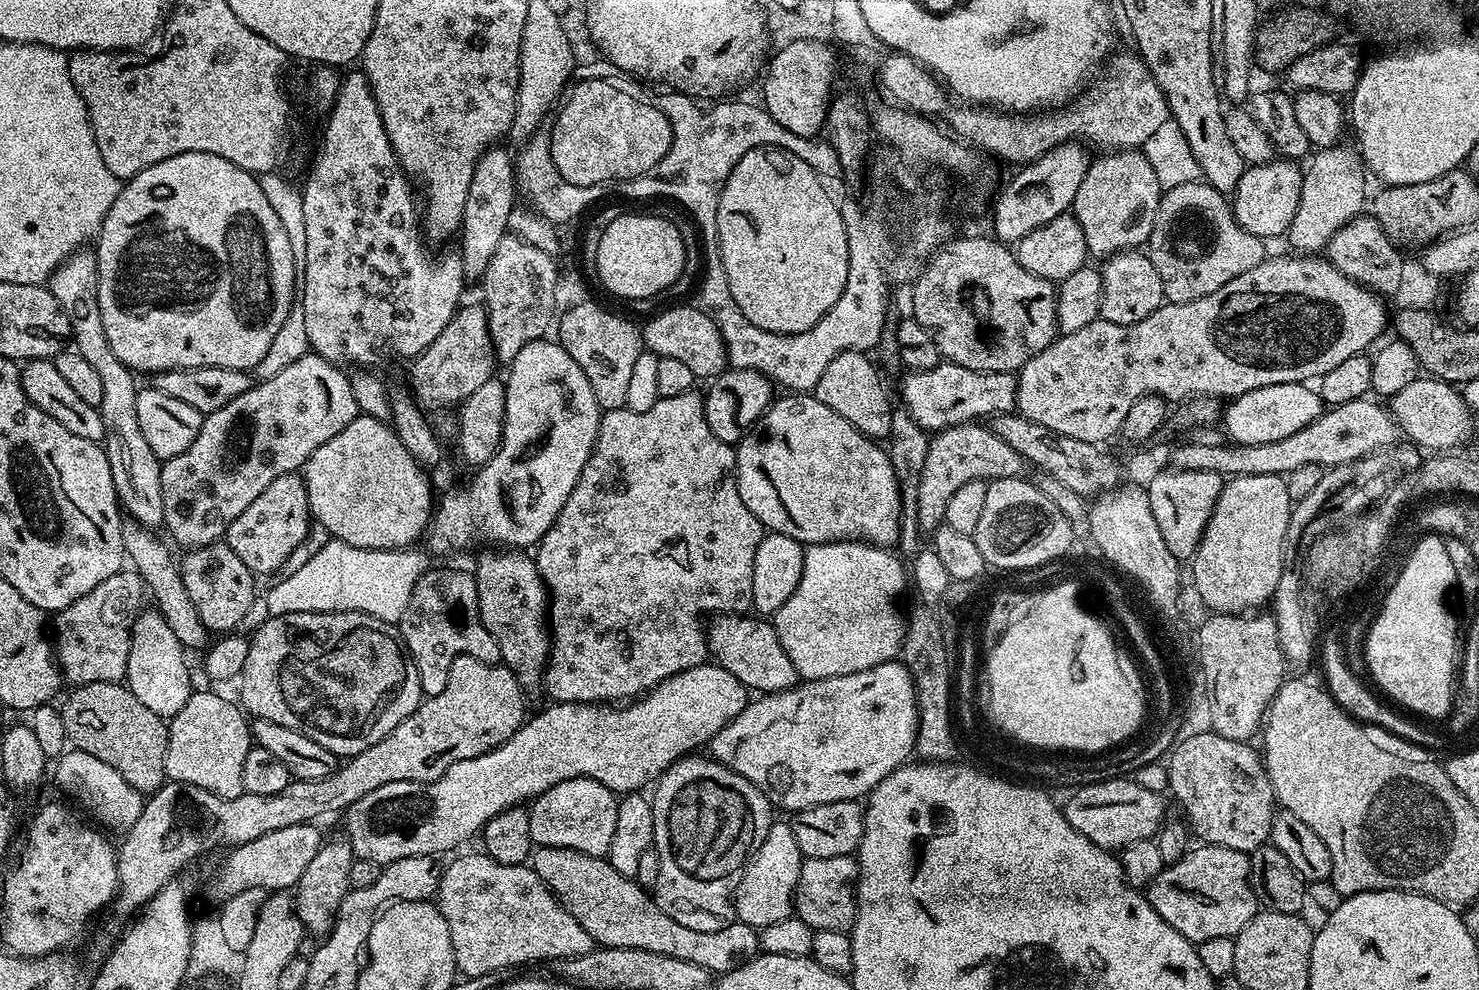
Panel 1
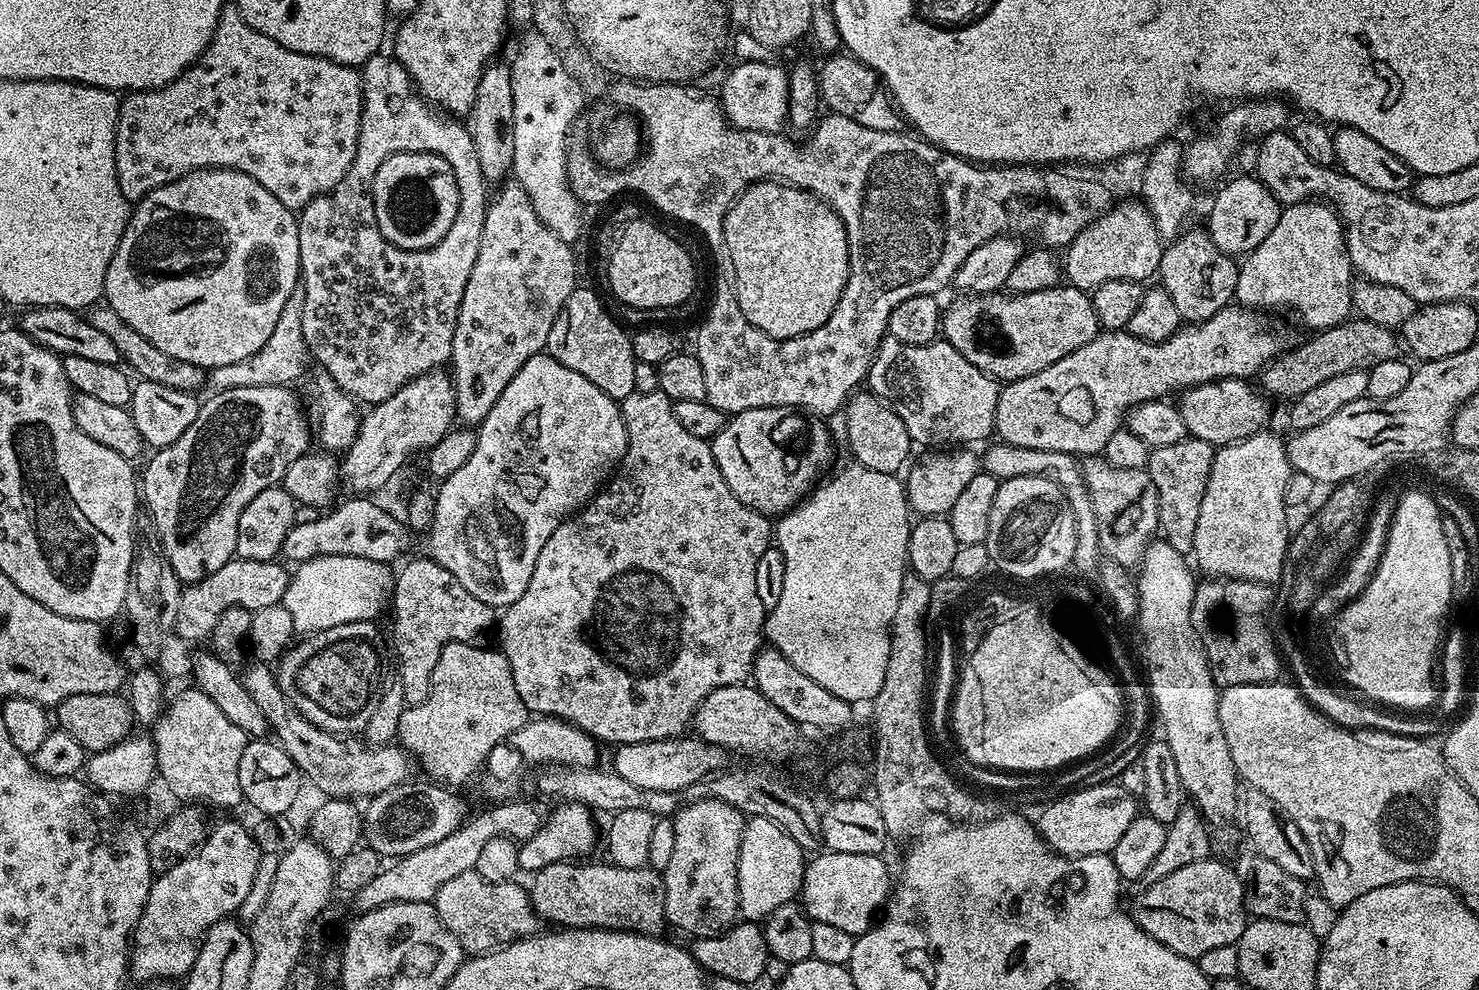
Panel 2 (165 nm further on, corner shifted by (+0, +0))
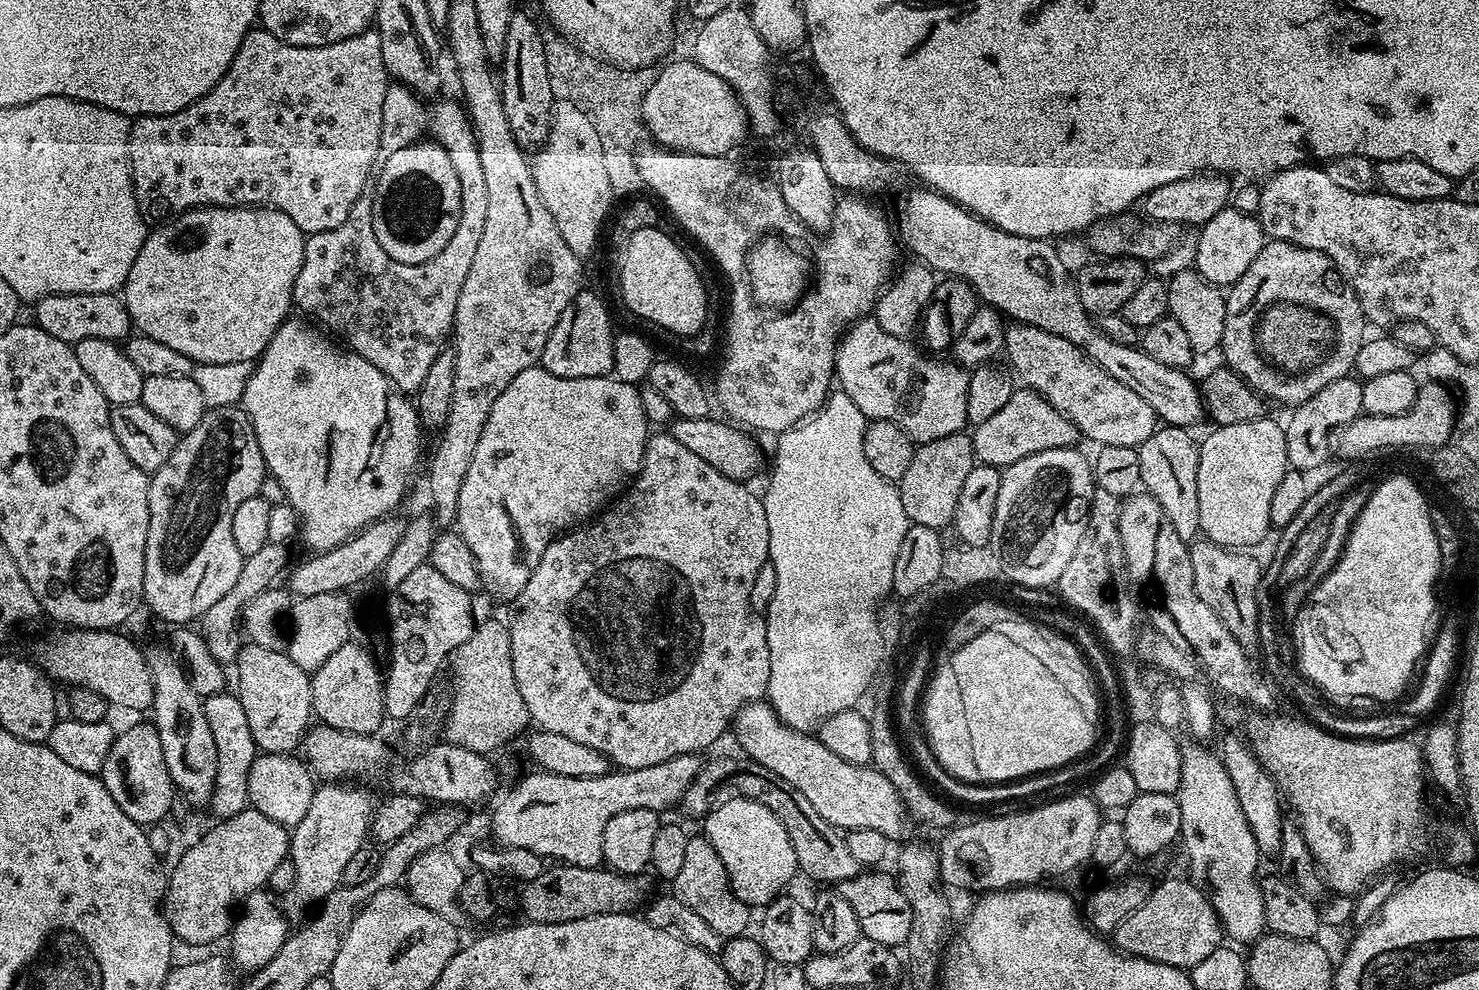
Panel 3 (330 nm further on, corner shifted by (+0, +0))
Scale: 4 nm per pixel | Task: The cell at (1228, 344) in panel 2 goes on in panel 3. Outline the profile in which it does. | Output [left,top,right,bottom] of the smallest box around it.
[971,386,1081,470]

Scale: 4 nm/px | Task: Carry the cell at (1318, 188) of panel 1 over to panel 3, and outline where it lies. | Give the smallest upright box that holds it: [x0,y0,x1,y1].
[1220,240,1366,406]

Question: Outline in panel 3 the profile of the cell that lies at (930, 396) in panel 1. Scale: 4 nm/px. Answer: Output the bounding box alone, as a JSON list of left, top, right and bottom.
[835,318,969,445]

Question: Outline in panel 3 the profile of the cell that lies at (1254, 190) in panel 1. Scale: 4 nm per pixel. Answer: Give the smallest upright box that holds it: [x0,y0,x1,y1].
[1195,207,1266,286]

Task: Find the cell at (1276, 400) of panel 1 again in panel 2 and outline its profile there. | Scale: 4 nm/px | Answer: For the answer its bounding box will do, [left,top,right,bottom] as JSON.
[1178,379,1269,446]

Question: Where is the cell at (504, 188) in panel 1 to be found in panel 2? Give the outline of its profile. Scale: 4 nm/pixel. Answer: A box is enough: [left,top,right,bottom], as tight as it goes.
[466,62,514,185]

